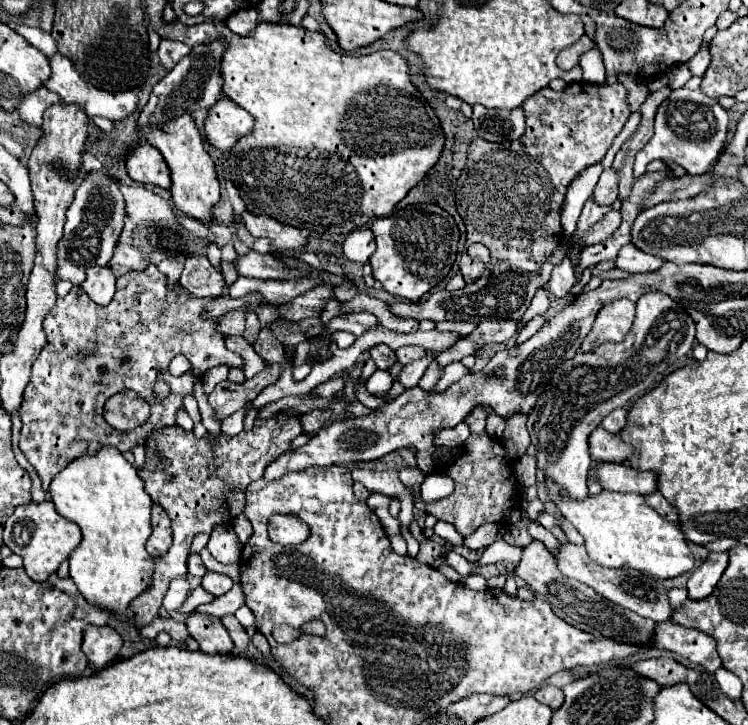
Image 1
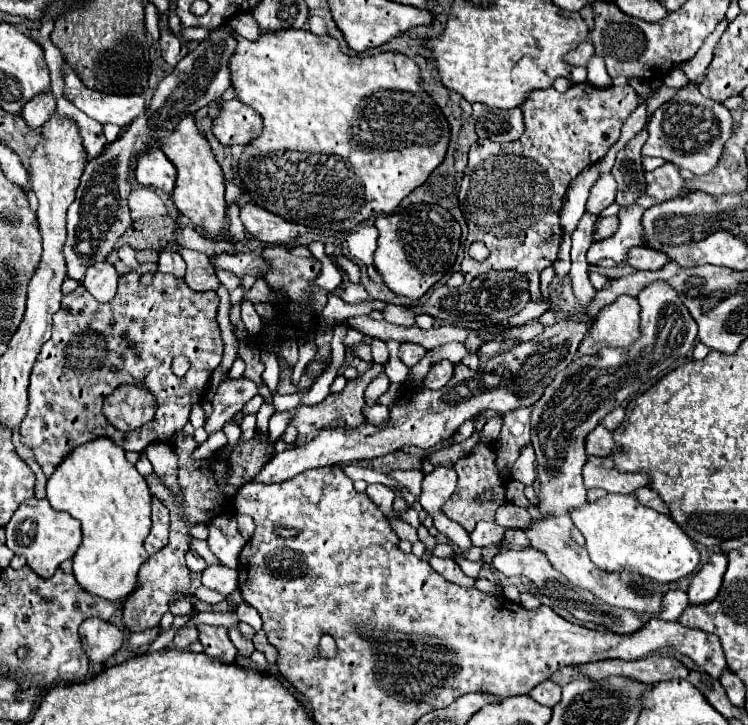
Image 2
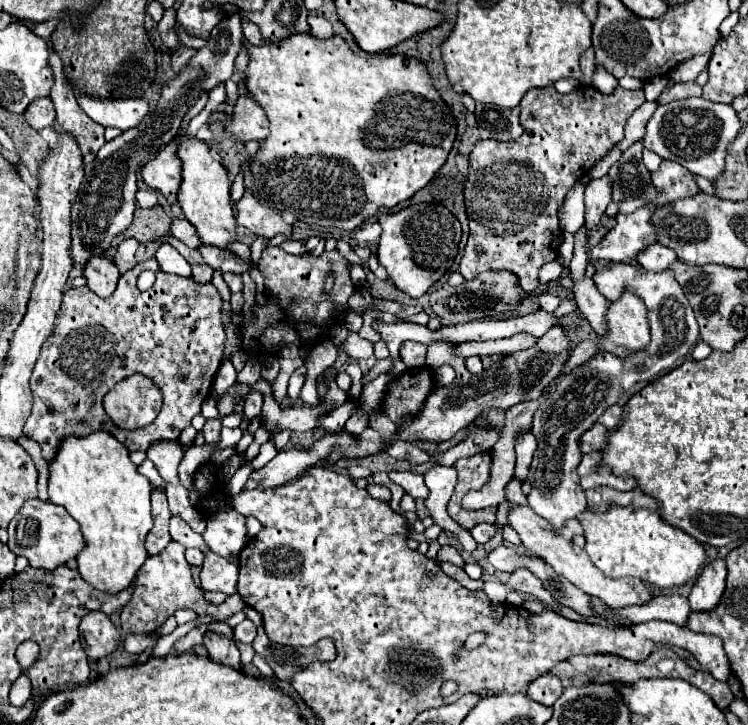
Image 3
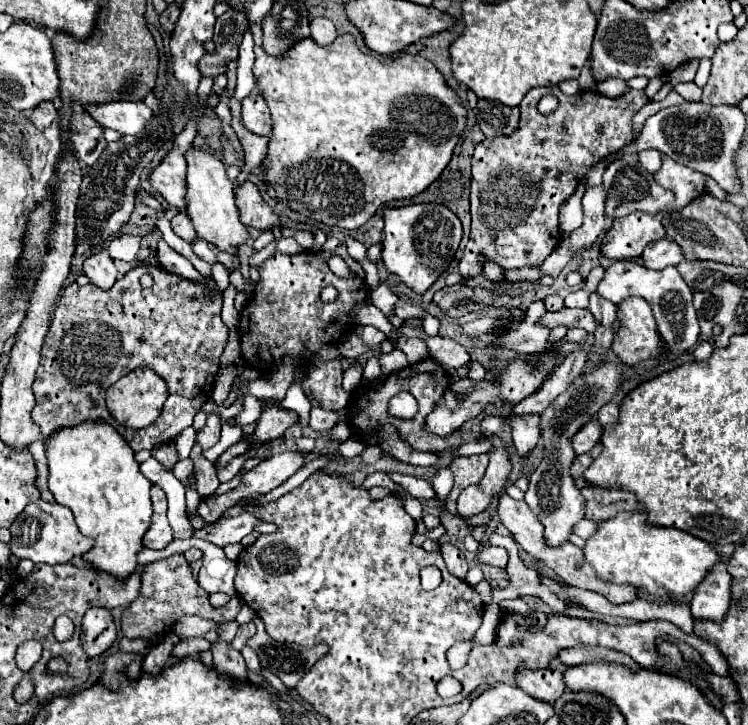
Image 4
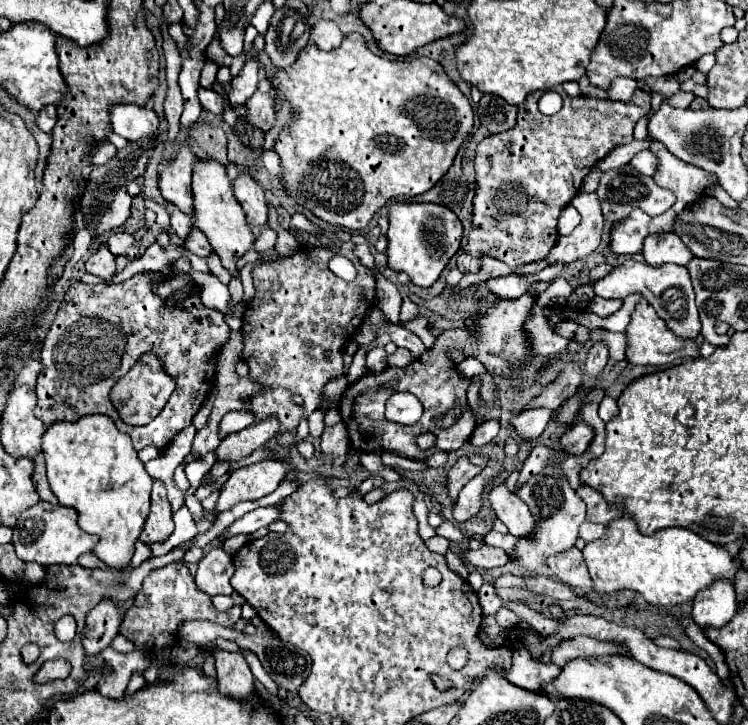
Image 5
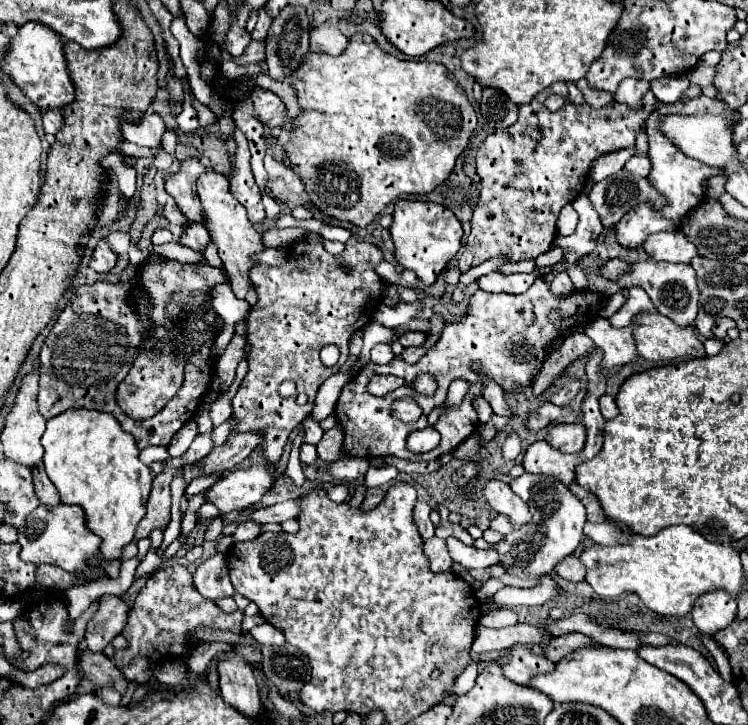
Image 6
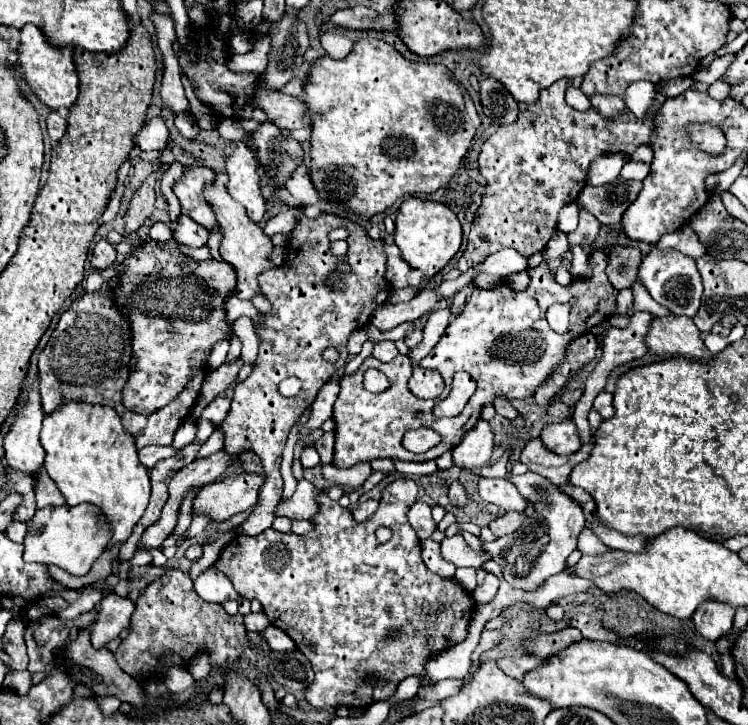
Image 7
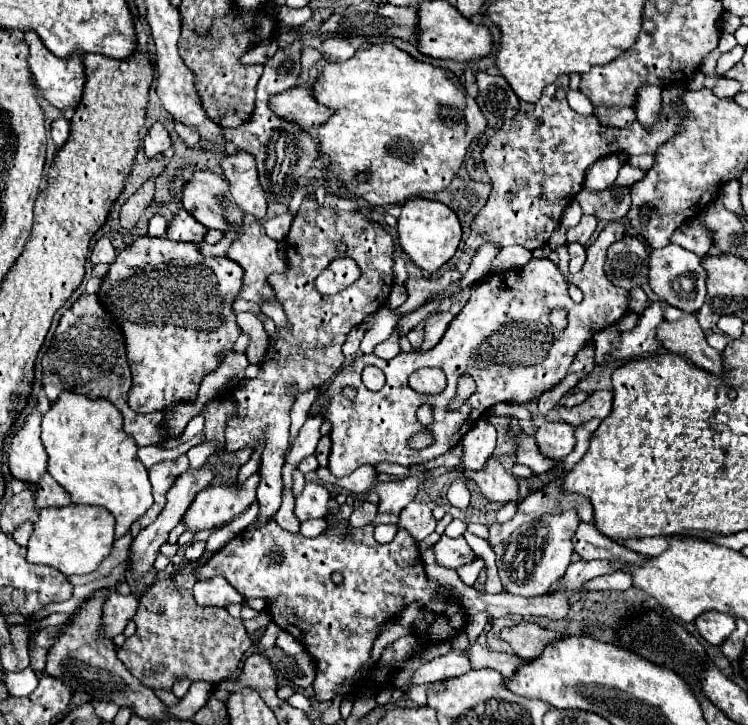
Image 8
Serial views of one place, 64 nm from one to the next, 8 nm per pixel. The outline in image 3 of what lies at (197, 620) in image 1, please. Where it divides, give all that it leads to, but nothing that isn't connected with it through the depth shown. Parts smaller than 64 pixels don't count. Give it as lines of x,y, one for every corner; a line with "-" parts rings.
208,632
204,636
204,646
206,650
210,652
210,658
218,664
224,664
224,666
230,666
234,670
242,670
242,664
240,664
240,652
234,644
234,640
228,640
224,636
218,636
214,632

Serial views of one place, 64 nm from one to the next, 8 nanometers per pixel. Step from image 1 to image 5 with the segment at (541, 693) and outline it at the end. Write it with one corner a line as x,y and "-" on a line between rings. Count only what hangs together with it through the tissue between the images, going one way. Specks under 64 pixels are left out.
520,646
512,656
512,668
506,672
506,678
520,688
542,692
542,684
554,680
558,674
560,666
552,662
546,664
542,660
532,660
532,656
528,656
528,650

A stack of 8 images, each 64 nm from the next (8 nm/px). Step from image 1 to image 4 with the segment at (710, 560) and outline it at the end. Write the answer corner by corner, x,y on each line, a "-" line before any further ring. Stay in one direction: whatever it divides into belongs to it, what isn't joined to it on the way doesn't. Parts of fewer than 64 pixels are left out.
718,564
696,590
692,598
692,616
694,620
724,620
730,608
732,578
726,570
726,564

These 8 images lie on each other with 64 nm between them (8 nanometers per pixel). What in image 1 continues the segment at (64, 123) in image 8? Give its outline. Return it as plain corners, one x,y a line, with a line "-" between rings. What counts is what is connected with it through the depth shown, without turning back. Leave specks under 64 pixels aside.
38,88
36,92
32,92
24,98
24,102
18,106
18,114
24,122
28,122
32,126
40,126
44,110
58,102
60,102
60,96
56,96
56,92
50,92
48,88

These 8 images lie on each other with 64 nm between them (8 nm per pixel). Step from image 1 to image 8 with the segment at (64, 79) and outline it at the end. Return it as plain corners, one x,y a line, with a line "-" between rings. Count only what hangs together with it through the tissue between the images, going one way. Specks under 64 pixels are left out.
152,124
152,128
148,130
148,134
144,136
142,148
146,152
148,158
154,158
156,154
164,154
170,148
170,136
168,130
162,124

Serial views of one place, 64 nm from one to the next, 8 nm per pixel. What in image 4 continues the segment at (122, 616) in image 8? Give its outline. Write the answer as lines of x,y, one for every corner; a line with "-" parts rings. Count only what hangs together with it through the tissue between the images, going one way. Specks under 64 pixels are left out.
108,608
88,610
82,622
82,648
90,658
104,654
116,642
118,630

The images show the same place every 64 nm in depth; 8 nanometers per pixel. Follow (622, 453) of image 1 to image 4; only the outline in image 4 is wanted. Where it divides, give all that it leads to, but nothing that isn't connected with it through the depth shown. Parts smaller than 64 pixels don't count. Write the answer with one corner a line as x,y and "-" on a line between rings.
592,418
584,428
580,428
580,432
576,432
576,436
572,436
574,452
578,456
584,452
590,452
594,448
594,444
600,440
600,436
602,436
602,426
596,418

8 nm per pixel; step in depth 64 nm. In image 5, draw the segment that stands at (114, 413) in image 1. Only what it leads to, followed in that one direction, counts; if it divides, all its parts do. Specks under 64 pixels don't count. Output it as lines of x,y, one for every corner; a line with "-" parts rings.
144,354
130,368
130,372
116,382
116,386
110,392
110,398
114,408
120,412
120,418
126,424
142,426
142,424
148,424
162,410
162,406
166,406
174,390
176,390
176,380
172,380
168,372
164,372
164,362
156,354

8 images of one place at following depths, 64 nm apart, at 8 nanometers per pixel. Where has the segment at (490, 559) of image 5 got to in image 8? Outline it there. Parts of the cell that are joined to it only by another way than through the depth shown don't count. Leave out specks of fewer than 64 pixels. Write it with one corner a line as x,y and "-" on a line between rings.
442,534
442,538
434,544
434,558
440,566
446,568
458,568
462,564
468,564
474,558
472,548
466,544
466,540
460,538
448,538

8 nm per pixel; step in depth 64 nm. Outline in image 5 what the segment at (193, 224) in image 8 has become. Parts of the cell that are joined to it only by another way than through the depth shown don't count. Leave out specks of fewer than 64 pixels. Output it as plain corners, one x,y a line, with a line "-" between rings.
196,226
190,230
190,234
188,234
188,238
184,240
184,246
190,250
190,252
194,252
194,254
198,254
198,256
208,256
210,252
212,252
212,246
208,244
208,240
206,240
206,236
204,236
204,232
200,232

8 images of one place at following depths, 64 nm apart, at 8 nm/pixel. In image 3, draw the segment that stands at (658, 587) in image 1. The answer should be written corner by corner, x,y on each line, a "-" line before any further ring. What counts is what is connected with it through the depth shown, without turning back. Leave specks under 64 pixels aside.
510,502
508,526
518,532
520,540
522,540
522,546
526,548
526,552
530,556
542,558
548,566
552,566
556,570
556,574
564,576
568,582
572,582
582,592
602,598
608,606
622,608
622,606
632,606
632,604
644,604
644,602
648,602
652,598
652,588
648,584
644,584
640,580
634,580
634,578
620,578
620,580
606,578
594,564
590,564
586,550
580,548
580,546
576,546
576,544
572,544
572,536
582,532
578,520
570,520
564,526
564,532
552,534
550,532
550,524
544,518
536,516
536,512
532,512
530,506
522,506
522,504

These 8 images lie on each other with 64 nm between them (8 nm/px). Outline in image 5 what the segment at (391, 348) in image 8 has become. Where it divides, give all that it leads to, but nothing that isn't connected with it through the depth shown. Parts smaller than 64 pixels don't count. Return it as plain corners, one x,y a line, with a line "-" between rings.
376,346
376,348
372,348
370,352
368,352
368,356
366,356
366,366
368,366
368,370
382,370
384,366
386,366
386,350
382,348
382,346

